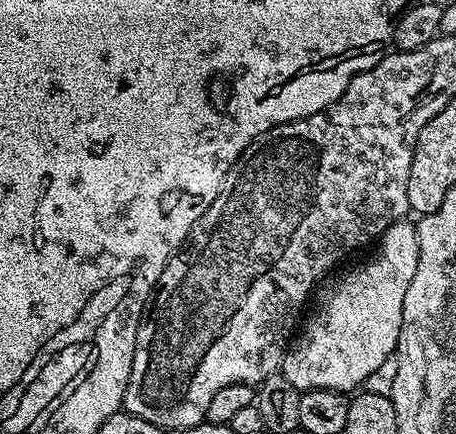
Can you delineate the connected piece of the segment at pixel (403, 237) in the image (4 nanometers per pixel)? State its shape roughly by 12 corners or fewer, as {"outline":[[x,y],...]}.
{"outline":[[393,221],[285,352],[295,389],[347,394],[395,354],[418,235]]}

